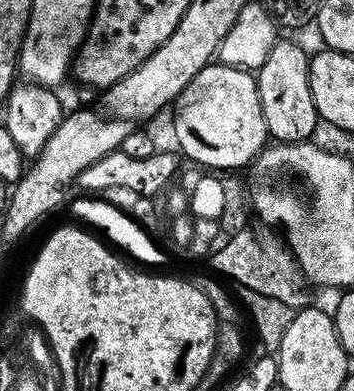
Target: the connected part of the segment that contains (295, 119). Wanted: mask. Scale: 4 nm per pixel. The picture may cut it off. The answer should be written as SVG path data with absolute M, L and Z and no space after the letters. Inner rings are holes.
M276 40L265 63L258 66L257 84L268 134L279 143L311 141L315 128L320 128L321 122L317 107L313 103L309 53L291 41Z

